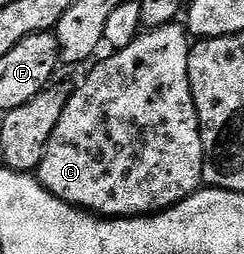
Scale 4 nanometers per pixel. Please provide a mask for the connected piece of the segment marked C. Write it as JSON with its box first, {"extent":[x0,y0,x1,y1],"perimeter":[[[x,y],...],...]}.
{"extent":[38,21,204,218],"perimeter":[[[179,21],[166,24],[162,28],[145,29],[136,35],[134,41],[126,48],[109,53],[105,62],[97,61],[88,79],[77,90],[73,89],[68,95],[68,103],[62,112],[62,120],[58,120],[58,128],[50,136],[46,144],[46,156],[42,156],[42,164],[38,171],[40,183],[54,196],[58,196],[71,206],[79,206],[89,214],[98,214],[101,218],[138,218],[149,214],[159,214],[161,210],[169,210],[182,200],[186,200],[197,190],[201,189],[204,180],[204,149],[200,135],[200,121],[194,104],[194,96],[190,88],[190,35]]]}

